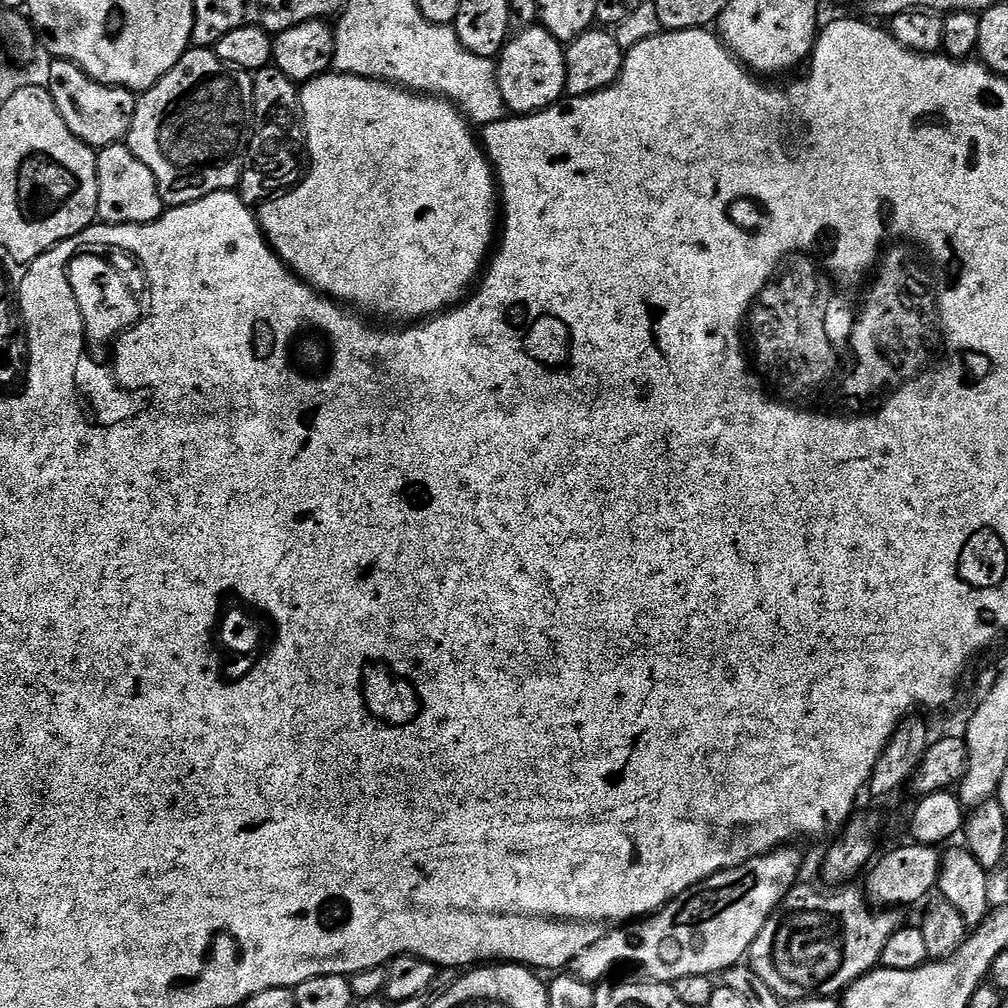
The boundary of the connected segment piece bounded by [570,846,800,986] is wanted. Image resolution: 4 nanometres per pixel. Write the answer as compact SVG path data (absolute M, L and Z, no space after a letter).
M780 846L762 856L755 856L733 868L722 870L706 878L701 884L686 890L681 896L675 896L647 918L640 918L612 929L598 942L594 942L594 946L582 950L582 954L573 958L570 965L571 975L596 986L607 977L604 975L615 964L637 964L648 975L645 977L652 982L671 982L678 978L686 978L690 974L715 977L723 973L724 969L734 967L747 957L754 938L758 938L758 930L766 926L770 914L780 904L780 899L791 888L796 887L796 875L800 872L800 852L796 848L799 847Z

